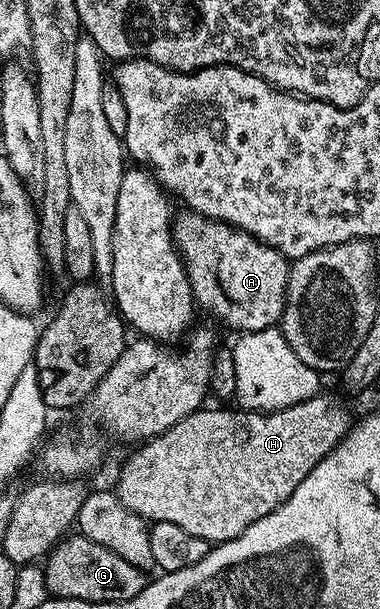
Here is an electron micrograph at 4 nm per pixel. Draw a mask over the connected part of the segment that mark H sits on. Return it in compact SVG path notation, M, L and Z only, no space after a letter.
M318 393L315 397L299 405L291 405L282 411L246 411L244 409L193 411L187 417L183 417L183 421L171 425L171 429L167 429L162 435L154 435L153 438L144 440L138 446L141 448L121 467L121 476L115 484L117 496L121 498L123 505L127 505L127 509L131 509L137 515L142 515L145 520L153 523L171 521L171 525L179 525L179 529L187 529L187 533L195 537L203 537L211 545L225 543L228 539L239 537L243 529L247 529L247 525L259 521L259 517L267 517L267 513L283 505L283 501L287 501L287 497L295 493L299 481L303 481L303 477L307 477L307 473L311 473L311 469L315 469L315 465L319 465L319 461L323 461L323 457L327 457L327 453L331 453L331 449L335 449L335 445L339 445L339 441L348 433L351 426L348 409L335 396L325 394Z

